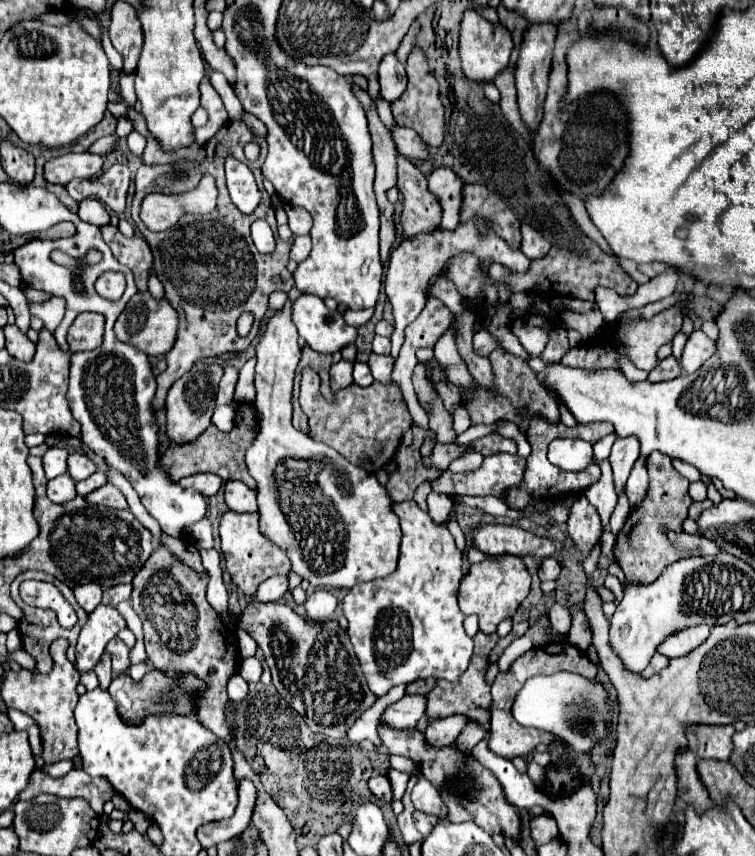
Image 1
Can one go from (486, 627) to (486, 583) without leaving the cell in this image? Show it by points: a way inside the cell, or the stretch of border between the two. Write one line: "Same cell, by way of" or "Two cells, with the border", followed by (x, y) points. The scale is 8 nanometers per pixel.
Same cell, by way of (494, 599)

